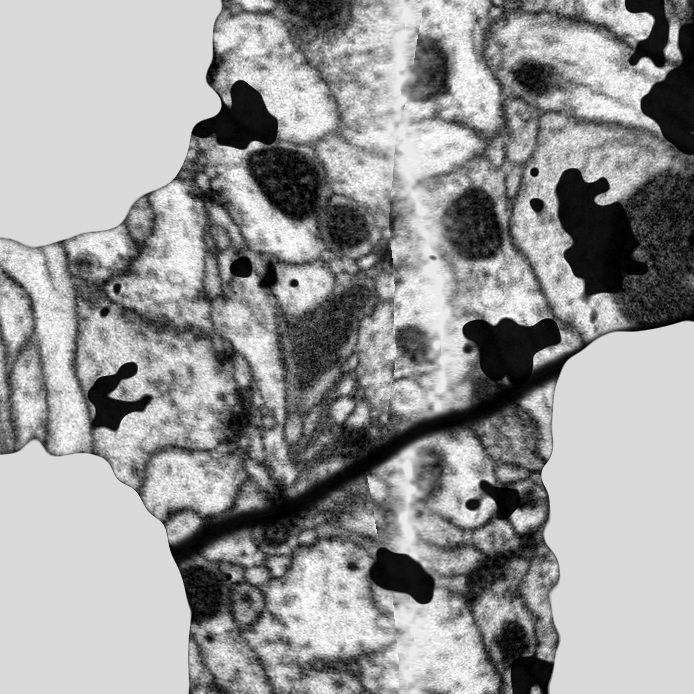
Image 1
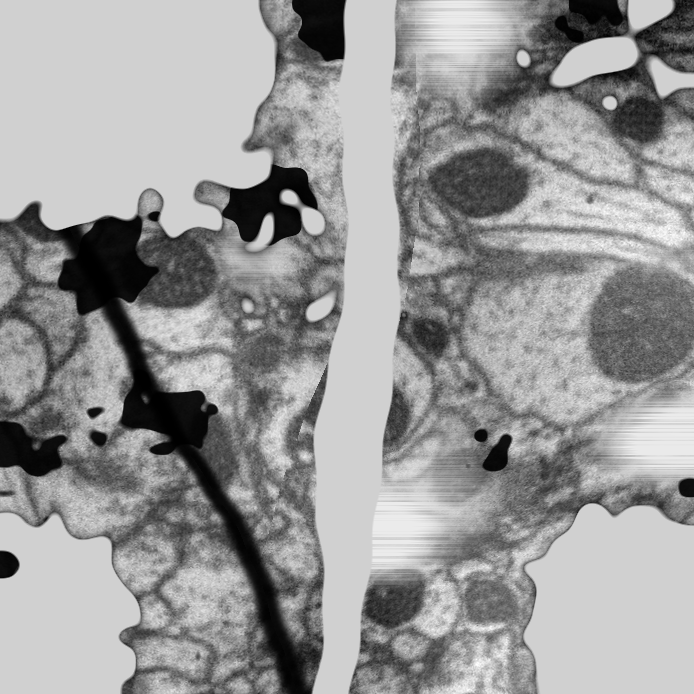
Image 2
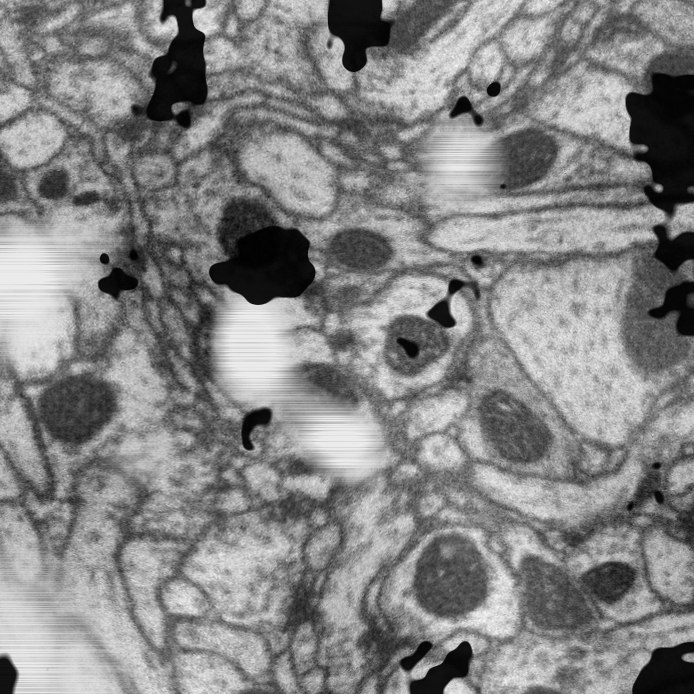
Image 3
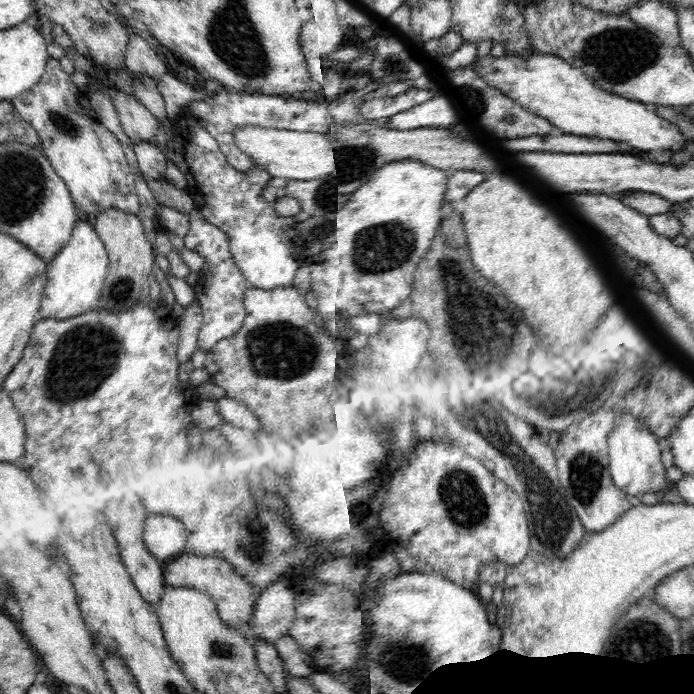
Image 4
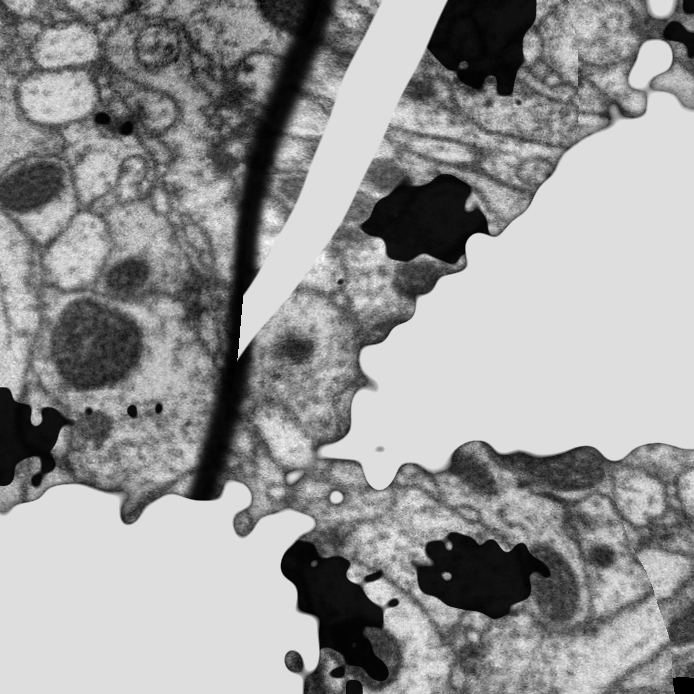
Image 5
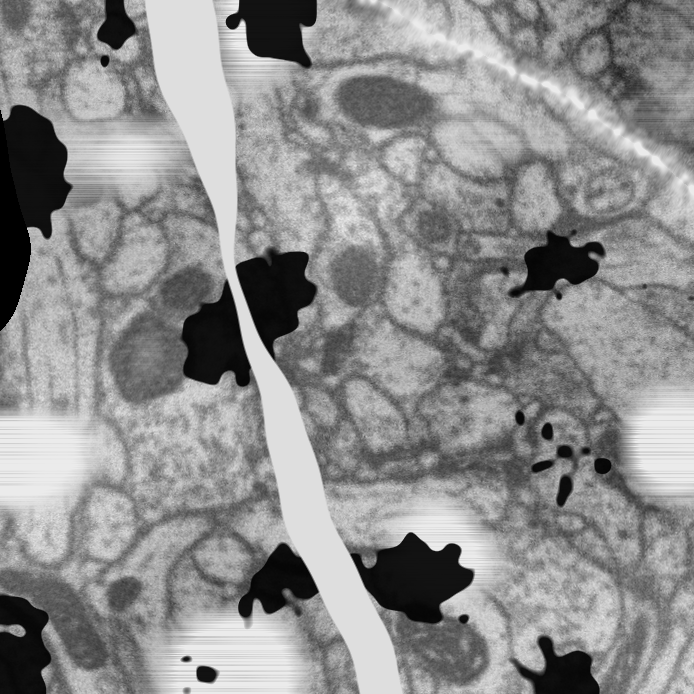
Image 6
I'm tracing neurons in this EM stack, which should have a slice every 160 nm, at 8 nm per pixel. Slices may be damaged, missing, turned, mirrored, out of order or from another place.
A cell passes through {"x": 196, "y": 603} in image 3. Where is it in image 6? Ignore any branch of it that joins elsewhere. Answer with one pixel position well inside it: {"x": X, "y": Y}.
{"x": 223, "y": 558}

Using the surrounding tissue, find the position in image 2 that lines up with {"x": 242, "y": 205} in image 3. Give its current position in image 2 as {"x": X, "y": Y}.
{"x": 164, "y": 254}

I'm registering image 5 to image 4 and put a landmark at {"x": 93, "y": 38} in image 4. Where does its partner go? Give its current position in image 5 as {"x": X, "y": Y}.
{"x": 152, "y": 51}

